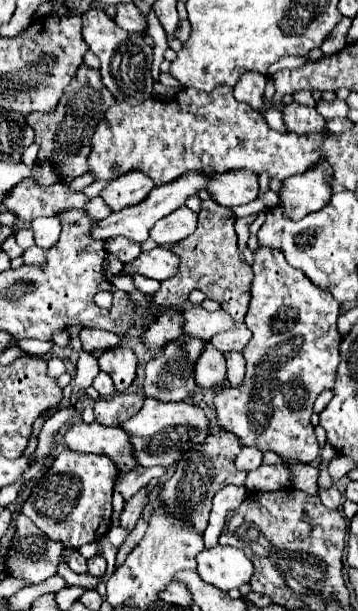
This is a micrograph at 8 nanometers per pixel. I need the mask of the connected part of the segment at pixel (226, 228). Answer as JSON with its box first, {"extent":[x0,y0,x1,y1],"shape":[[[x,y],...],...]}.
{"extent":[153,199,253,321],"shape":[[[213,199],[201,203],[199,225],[193,235],[183,239],[173,251],[181,257],[179,273],[161,283],[161,289],[153,295],[155,303],[167,307],[181,307],[193,289],[201,289],[207,299],[215,299],[237,321],[243,321],[251,301],[253,269],[241,261],[237,253],[237,235],[233,229],[235,215],[229,207],[219,207]]]}

